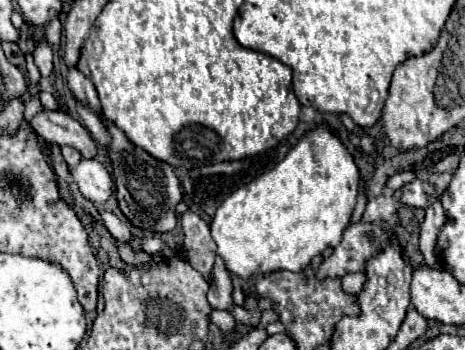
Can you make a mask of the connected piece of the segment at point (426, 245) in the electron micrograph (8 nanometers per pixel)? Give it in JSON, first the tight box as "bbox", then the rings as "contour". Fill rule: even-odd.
{"bbox":[420,200,446,268],"contour":[[[434,200],[426,208],[426,218],[424,218],[422,230],[420,230],[420,250],[426,258],[426,264],[434,266],[434,268],[444,268],[436,254],[436,238],[438,238],[438,232],[444,222],[446,222],[446,216],[444,216],[442,204],[440,204],[440,200]]]}

